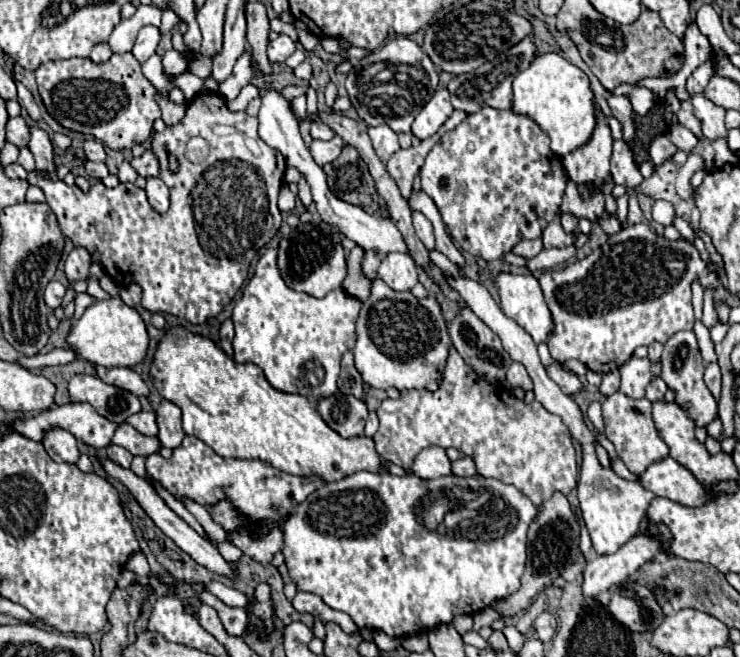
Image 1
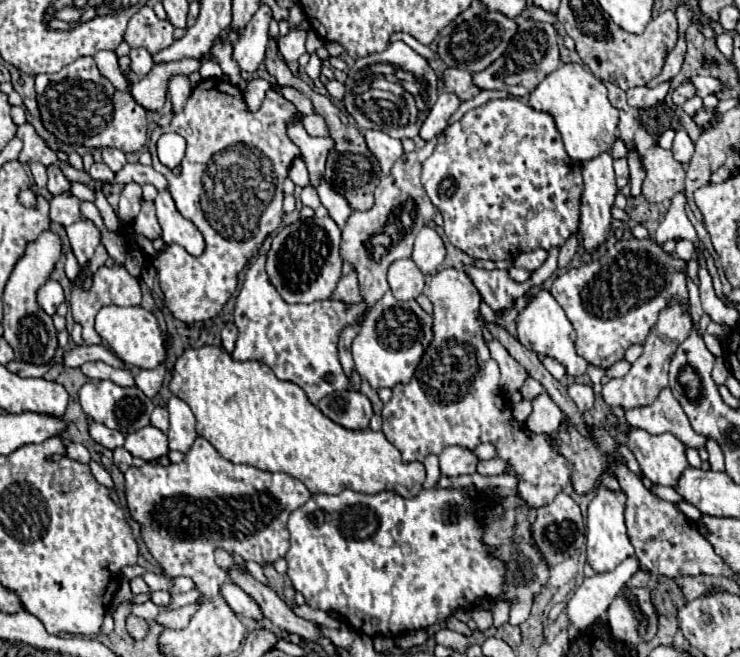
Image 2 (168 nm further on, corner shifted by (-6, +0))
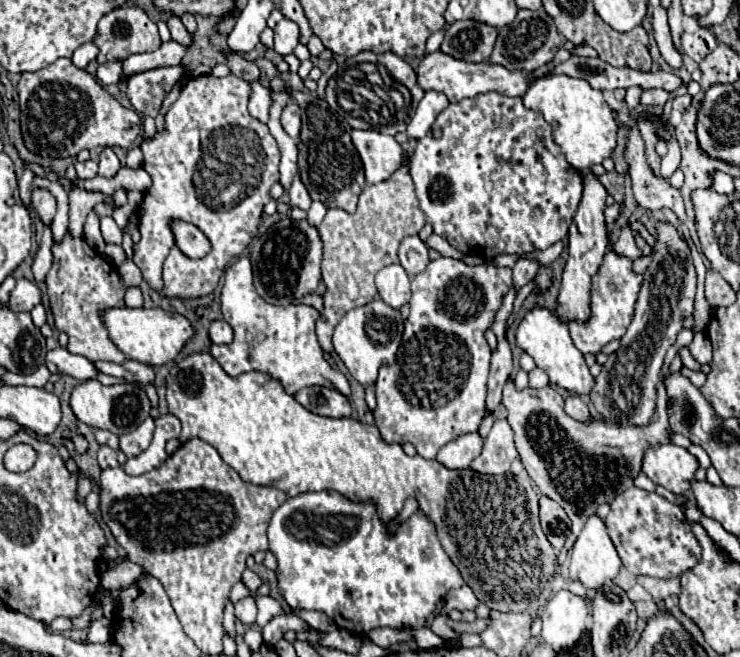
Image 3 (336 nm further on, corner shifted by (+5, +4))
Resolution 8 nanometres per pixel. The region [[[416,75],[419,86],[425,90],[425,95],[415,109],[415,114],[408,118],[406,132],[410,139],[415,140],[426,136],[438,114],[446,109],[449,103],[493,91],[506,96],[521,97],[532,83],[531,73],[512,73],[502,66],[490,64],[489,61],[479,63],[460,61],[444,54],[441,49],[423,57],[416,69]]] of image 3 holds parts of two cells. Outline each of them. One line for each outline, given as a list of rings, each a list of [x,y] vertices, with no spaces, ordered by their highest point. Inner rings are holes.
[[[441,49],[423,57],[416,69],[416,75],[420,87],[425,91],[444,93],[449,103],[493,91],[506,96],[521,97],[532,83],[531,73],[512,73],[502,66],[490,64],[489,61],[479,63],[460,61],[444,54]]]
[[[425,91],[420,100],[416,112],[408,118],[407,135],[411,139],[420,140],[429,132],[430,127],[436,121],[438,114],[449,106],[449,100],[444,93],[437,91]]]

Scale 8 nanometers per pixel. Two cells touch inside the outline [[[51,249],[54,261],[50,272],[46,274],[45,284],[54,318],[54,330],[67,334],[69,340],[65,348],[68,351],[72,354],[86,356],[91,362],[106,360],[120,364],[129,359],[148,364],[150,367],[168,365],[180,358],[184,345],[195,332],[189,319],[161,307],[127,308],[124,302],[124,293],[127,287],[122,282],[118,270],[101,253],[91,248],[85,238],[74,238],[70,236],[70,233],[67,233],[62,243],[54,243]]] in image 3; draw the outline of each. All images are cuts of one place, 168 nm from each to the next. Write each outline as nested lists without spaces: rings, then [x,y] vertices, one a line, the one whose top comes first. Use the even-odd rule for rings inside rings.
[[[67,233],[62,243],[51,247],[54,261],[46,274],[47,296],[54,318],[54,330],[65,332],[69,338],[65,348],[72,354],[86,356],[91,362],[106,360],[120,364],[127,357],[110,340],[102,323],[101,313],[109,307],[124,307],[127,290],[118,270],[101,253],[86,243],[85,238],[74,238]]]
[[[109,307],[101,313],[101,320],[109,338],[115,346],[129,360],[137,360],[150,367],[168,365],[175,359],[180,358],[186,342],[192,338],[195,330],[192,329],[189,319],[179,313],[171,313],[161,307],[156,308],[127,308]]]

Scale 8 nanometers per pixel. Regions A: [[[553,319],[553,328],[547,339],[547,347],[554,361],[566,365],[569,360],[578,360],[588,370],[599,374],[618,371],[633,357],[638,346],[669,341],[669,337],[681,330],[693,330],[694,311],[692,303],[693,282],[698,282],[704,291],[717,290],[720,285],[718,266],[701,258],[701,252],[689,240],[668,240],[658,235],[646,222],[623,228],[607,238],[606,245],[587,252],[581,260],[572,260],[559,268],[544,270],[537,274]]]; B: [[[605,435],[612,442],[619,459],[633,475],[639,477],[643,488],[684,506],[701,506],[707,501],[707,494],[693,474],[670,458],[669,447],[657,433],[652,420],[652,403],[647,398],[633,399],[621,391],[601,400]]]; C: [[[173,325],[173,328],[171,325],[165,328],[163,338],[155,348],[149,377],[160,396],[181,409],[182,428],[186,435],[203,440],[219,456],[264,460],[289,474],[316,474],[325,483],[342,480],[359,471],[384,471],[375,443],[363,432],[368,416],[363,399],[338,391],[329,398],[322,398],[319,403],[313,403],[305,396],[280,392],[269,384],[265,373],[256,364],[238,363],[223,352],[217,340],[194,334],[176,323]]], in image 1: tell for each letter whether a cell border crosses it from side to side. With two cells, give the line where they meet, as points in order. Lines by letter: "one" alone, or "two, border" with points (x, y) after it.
A: one
B: two, border (667, 455), (653, 461), (638, 476)
C: two, border (316, 403), (315, 406), (320, 417), (343, 437), (363, 435)

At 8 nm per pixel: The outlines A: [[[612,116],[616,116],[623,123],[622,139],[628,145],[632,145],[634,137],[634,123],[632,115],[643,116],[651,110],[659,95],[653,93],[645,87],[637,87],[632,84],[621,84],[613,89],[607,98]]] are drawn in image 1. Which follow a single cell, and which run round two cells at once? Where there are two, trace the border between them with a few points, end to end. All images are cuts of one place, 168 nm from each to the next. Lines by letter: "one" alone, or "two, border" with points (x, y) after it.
A: two, border (612, 93), (625, 94), (630, 100), (633, 113)

